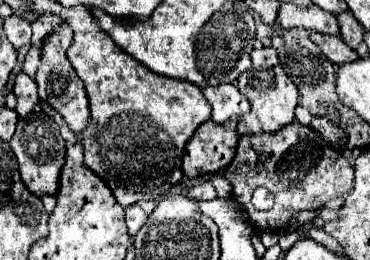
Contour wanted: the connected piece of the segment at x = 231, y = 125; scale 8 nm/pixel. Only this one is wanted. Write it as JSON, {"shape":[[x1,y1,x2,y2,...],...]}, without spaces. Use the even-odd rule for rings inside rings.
{"shape":[[238,119,226,121,224,125,212,125,212,121,200,125,192,135,192,141,184,147,182,171,186,177,198,177,216,173,226,167,236,153,236,131]]}

